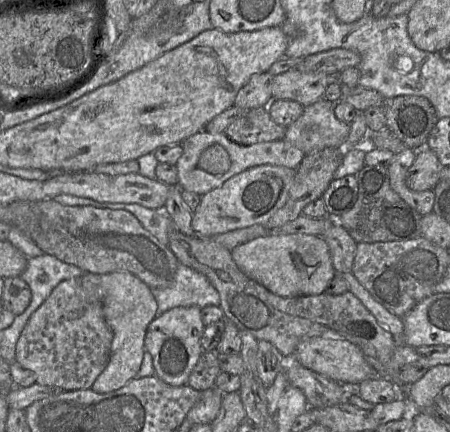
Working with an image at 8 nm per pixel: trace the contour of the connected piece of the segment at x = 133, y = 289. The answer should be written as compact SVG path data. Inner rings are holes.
M120 271L107 274L85 272L82 279L98 285L104 318L113 332L108 364L91 386L94 392L108 393L123 387L136 377L145 353L146 331L149 324L157 317L158 304L150 288L129 272Z

